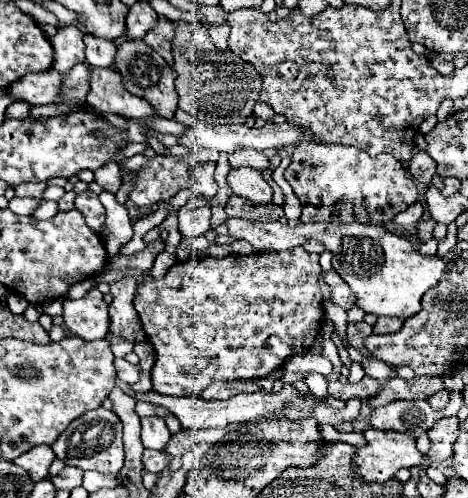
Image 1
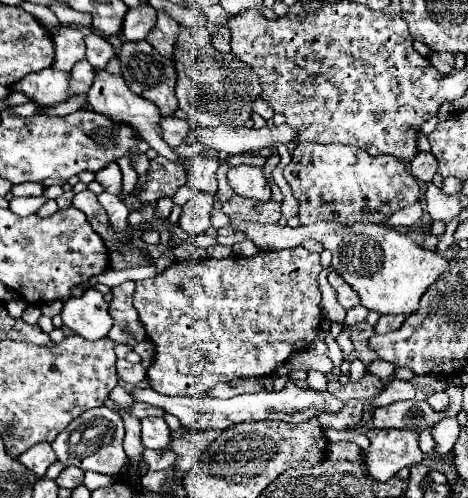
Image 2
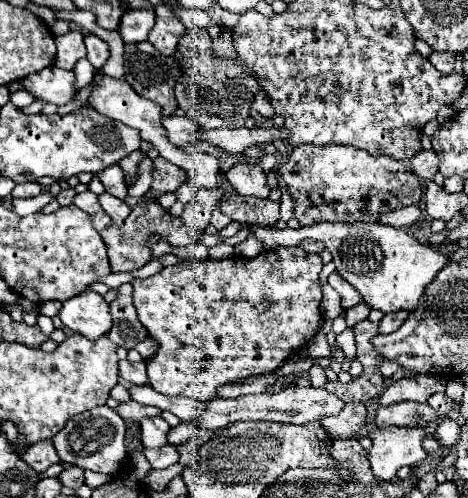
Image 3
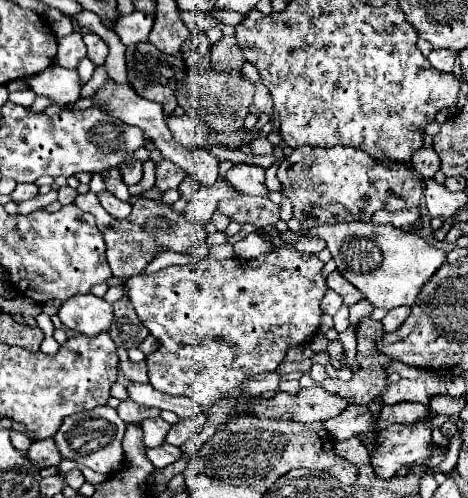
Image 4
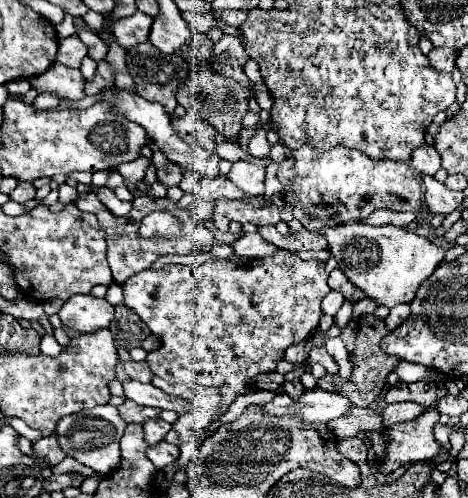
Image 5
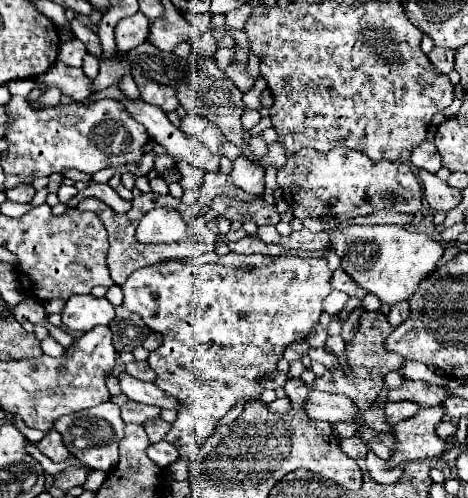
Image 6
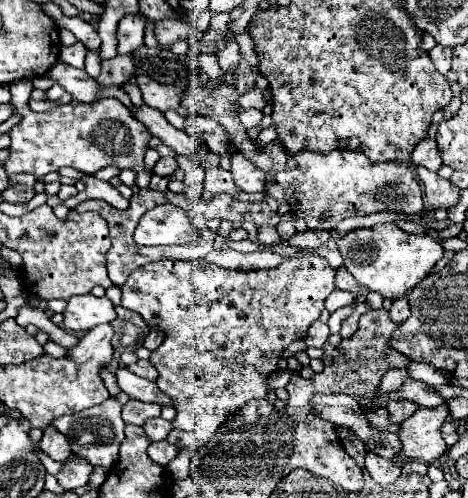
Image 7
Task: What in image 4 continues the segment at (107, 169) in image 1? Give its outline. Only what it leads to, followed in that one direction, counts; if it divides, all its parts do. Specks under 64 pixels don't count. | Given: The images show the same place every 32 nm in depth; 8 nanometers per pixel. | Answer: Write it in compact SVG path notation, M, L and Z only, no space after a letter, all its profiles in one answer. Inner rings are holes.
M110 168L110 170L106 172L106 184L108 184L108 190L110 190L116 198L120 198L120 200L132 198L130 192L128 192L128 186L124 184L124 180L122 180L122 176L120 176L120 172L118 172L118 168Z

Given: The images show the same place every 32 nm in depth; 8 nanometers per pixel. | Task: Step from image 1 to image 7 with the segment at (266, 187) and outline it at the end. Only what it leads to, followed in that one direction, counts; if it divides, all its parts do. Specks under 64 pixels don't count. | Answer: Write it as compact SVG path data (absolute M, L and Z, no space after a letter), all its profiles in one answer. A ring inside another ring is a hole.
M242 152L232 154L230 172L244 192L264 192L264 174Z

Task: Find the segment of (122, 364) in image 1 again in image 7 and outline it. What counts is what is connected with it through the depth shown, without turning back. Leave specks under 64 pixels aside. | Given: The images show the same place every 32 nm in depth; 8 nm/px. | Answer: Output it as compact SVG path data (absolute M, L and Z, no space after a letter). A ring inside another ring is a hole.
M138 360L136 364L128 366L130 372L136 372L136 376L148 378L148 380L156 380L156 368L152 368L150 360Z

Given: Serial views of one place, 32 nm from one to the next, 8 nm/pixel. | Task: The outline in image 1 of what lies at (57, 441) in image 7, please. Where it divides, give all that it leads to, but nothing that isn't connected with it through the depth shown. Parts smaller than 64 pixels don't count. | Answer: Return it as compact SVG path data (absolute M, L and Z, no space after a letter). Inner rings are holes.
M40 444L40 446L24 452L24 456L18 456L14 462L18 466L22 466L34 482L38 482L48 476L48 466L54 462L54 458L56 456L54 456L52 448L48 444Z

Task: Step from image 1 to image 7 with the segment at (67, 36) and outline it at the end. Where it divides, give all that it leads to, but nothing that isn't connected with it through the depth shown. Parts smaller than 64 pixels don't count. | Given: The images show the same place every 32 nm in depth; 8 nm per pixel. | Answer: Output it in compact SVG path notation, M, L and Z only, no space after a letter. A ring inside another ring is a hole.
M76 42L72 46L66 46L60 50L60 58L68 64L68 66L74 66L74 68L84 68L84 56L86 56L86 48L84 44Z

